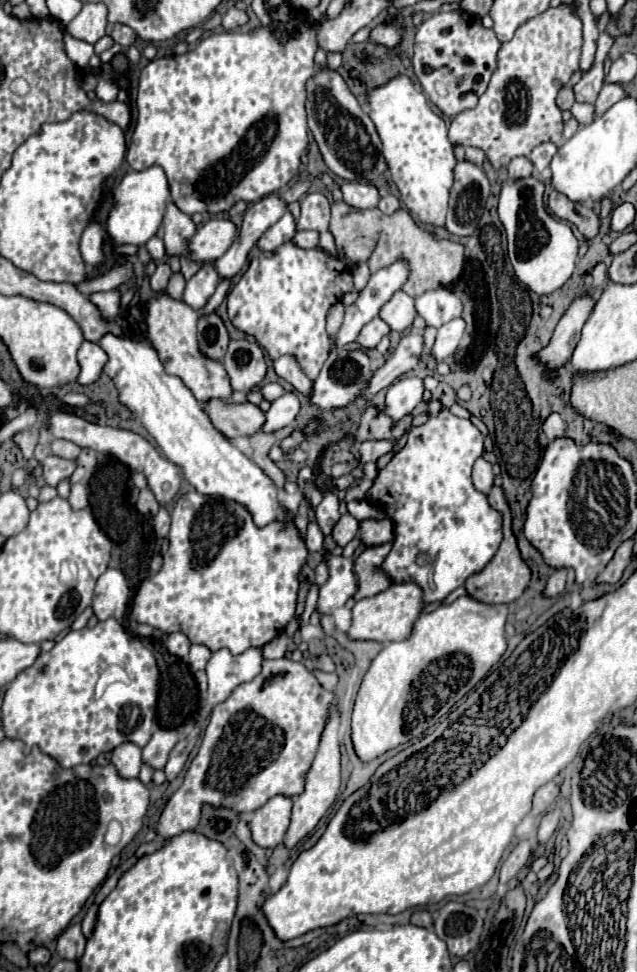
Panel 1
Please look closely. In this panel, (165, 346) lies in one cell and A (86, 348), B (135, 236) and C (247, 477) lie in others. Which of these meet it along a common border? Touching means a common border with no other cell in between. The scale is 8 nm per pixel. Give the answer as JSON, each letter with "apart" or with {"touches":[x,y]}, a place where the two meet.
{"A":"apart","B":"apart","C":{"touches":[170,373]}}

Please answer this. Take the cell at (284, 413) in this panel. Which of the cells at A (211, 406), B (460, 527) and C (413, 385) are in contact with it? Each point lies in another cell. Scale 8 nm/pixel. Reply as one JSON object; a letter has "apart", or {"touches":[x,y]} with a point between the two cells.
{"A":{"touches":[264,421]},"B":"apart","C":"apart"}

